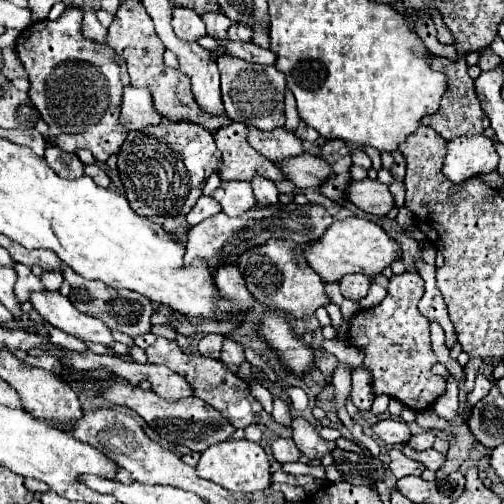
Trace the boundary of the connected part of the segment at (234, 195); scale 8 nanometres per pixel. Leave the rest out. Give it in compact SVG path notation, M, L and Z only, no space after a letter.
M221 182L221 186L211 194L227 216L239 216L257 204L249 182Z

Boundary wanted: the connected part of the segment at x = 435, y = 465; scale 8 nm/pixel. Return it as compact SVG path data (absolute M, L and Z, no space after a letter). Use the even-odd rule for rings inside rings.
M405 446L403 454L409 456L409 458L413 458L413 460L417 460L417 462L421 462L421 464L425 464L433 472L437 472L443 466L443 462L445 462L445 456L441 452L437 452L437 450L433 450L433 448L425 450L425 452L415 452L415 450L411 450L411 448Z

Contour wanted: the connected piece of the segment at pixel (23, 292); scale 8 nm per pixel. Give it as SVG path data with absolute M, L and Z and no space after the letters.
M15 264L15 270L17 270L17 282L15 282L15 294L21 302L27 302L31 292L37 292L37 290L43 290L43 282L41 278L33 276L31 268L29 266L23 266L23 264Z

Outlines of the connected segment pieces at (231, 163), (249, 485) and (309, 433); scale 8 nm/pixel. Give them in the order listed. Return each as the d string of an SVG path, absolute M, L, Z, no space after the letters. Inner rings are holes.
M233 122L227 128L219 128L215 136L215 144L223 154L223 164L219 168L221 180L253 180L255 176L265 176L273 182L287 180L277 164L267 160L263 154L255 152L247 144L247 124Z
M225 440L225 442L213 444L201 454L201 460L197 464L197 474L233 492L255 492L271 486L269 456L261 444L251 440Z
M301 416L293 418L291 426L295 430L293 432L293 440L295 440L297 448L301 450L301 454L309 456L311 460L323 458L327 452L331 452L335 448L335 442L329 442L329 440L321 438L317 428L311 426L305 418L301 418Z

